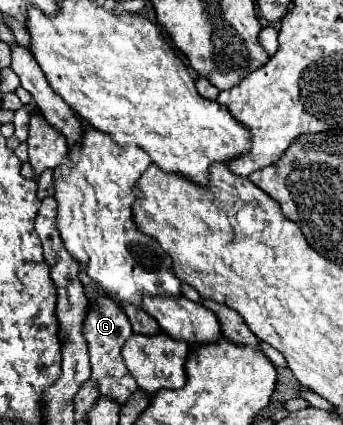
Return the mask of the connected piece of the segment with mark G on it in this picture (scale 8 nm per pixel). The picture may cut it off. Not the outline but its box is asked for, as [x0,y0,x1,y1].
[83,296,139,408]

